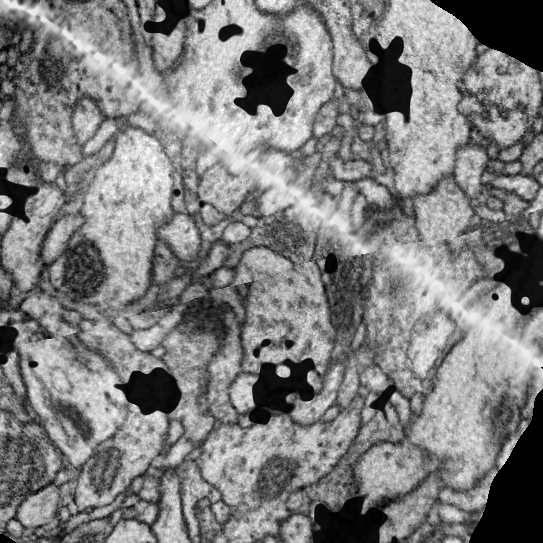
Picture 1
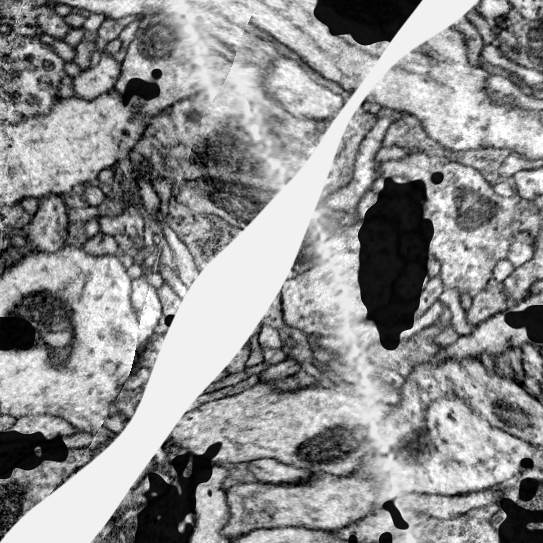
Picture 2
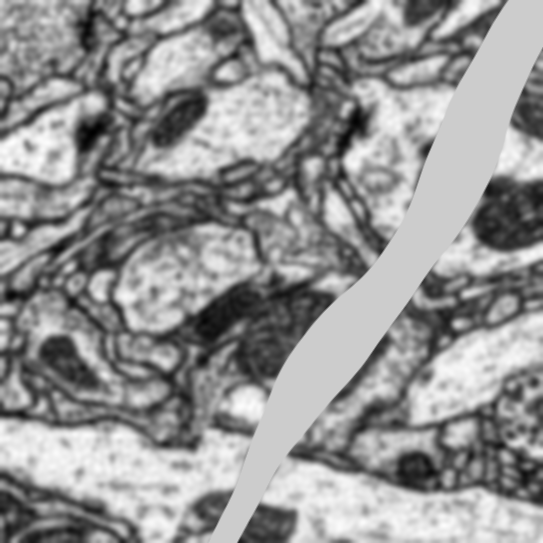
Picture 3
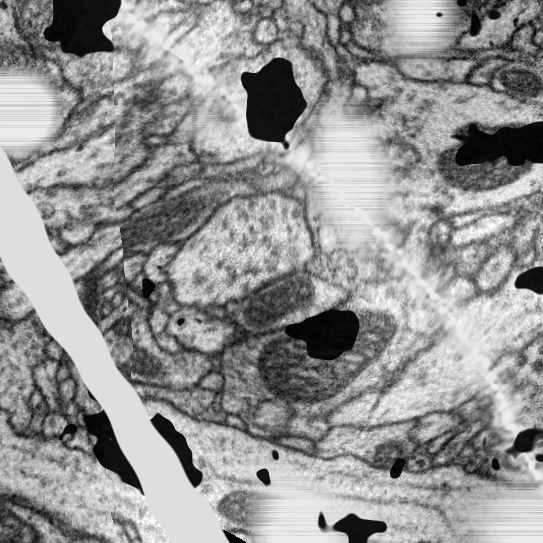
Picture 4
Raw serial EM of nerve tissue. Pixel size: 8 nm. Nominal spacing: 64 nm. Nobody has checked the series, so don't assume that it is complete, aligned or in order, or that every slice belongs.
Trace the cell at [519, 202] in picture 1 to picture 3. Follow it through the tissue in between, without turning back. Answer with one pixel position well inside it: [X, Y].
[472, 474]

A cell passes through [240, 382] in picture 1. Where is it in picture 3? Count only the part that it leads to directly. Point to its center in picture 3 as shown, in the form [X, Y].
[100, 282]

